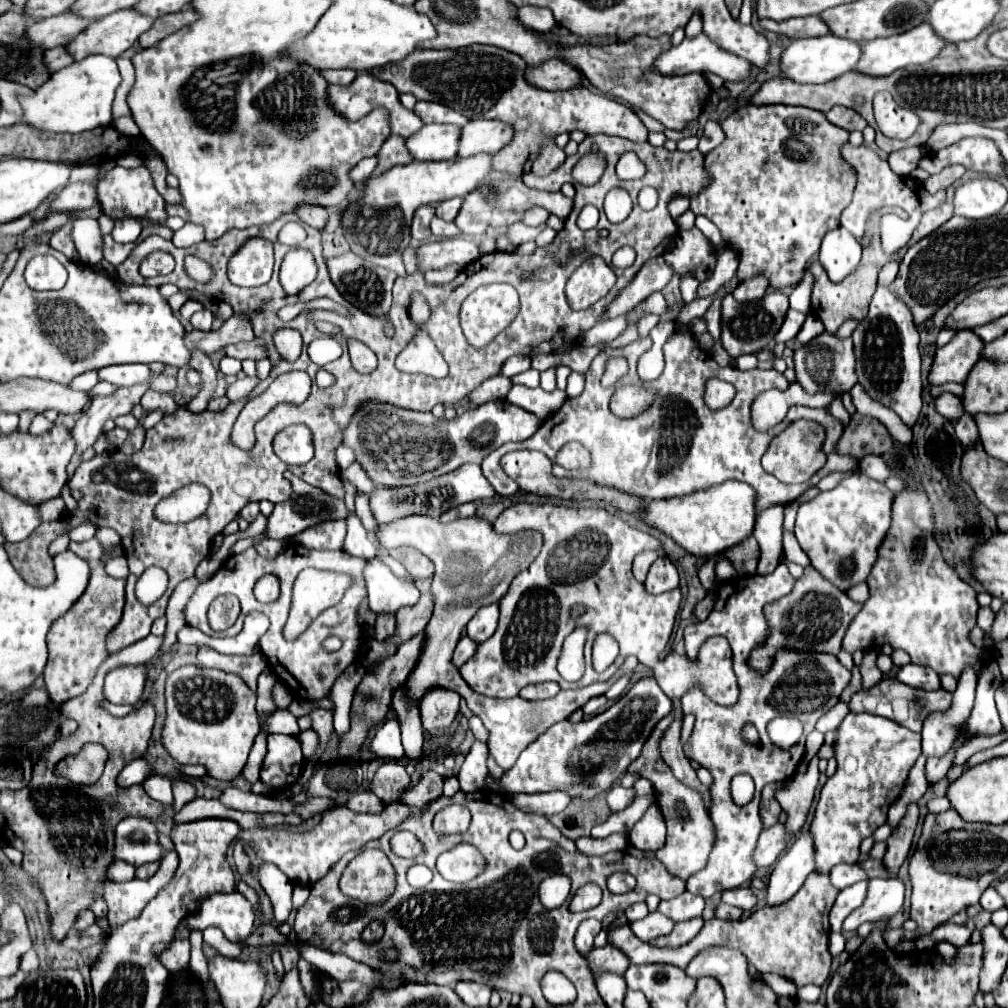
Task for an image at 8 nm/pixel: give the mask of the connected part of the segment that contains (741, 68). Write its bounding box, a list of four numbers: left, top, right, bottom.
[656,32,752,82]

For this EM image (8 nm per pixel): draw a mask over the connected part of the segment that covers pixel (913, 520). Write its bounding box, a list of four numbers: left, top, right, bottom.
[844,440,992,678]

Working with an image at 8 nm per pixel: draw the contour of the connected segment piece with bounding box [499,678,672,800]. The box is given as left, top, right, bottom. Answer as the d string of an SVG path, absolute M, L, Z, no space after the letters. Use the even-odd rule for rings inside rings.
M642 678L606 712L582 722L562 720L550 726L534 740L518 758L518 762L499 779L506 794L536 794L562 790L570 798L590 800L610 790L616 778L626 772L628 764L640 754L642 744L650 736L660 718L670 714L672 700L660 690L654 678Z

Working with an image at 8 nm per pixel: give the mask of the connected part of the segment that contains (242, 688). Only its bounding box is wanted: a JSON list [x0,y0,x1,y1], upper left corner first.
[162,666,260,780]

